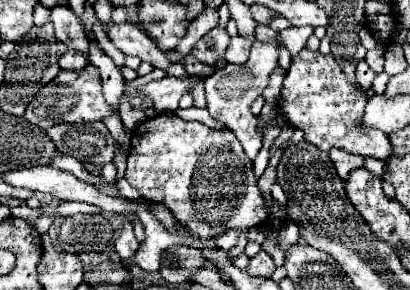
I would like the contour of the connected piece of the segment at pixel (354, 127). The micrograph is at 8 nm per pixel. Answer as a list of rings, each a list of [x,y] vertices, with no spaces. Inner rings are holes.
[[[303,49],[291,57],[283,89],[279,95],[279,113],[287,119],[289,127],[301,129],[305,141],[319,147],[321,151],[331,151],[333,147],[345,149],[347,153],[361,157],[385,159],[389,157],[389,139],[377,129],[363,127],[364,108],[367,97],[355,89],[345,77],[343,69],[337,65],[335,57],[323,55],[319,51]]]

